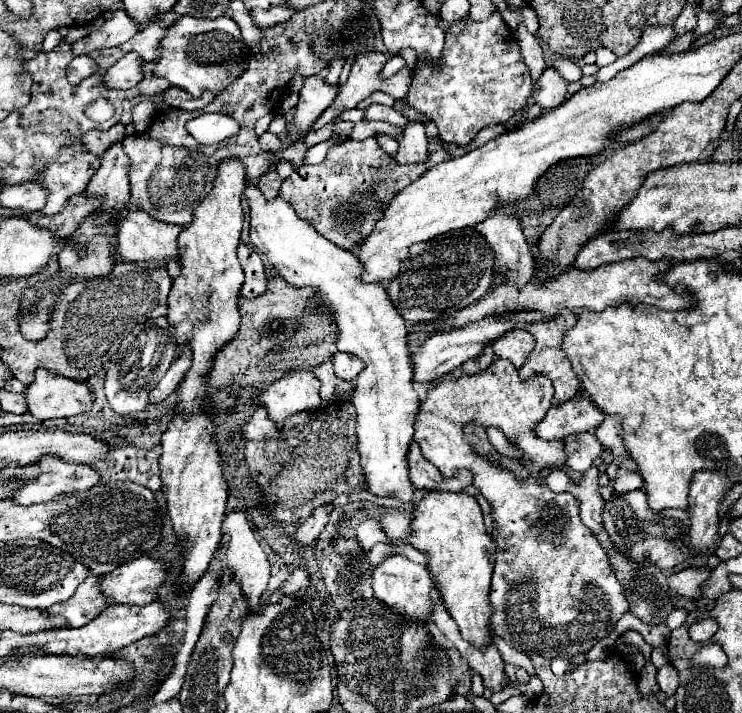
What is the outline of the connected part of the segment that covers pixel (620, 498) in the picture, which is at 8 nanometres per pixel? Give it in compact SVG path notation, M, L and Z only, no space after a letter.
M642 489L616 495L612 501L606 501L604 507L604 527L610 535L610 541L618 553L628 557L634 563L652 563L660 571L668 571L674 565L692 557L694 549L690 543L690 517L682 509L668 509L662 513L652 513L646 503L646 493Z

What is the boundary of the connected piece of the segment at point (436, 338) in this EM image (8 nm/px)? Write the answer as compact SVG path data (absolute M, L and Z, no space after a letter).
M510 313L506 319L494 319L494 317L486 317L482 321L458 327L458 329L450 329L450 331L442 331L432 335L422 349L412 355L412 369L414 369L414 381L418 383L432 383L438 381L442 375L450 373L454 367L460 367L462 363L466 363L468 359L476 359L486 345L494 343L498 337L514 331L514 329L526 329L528 325L536 323L536 321L550 321L550 315L542 315L542 313Z

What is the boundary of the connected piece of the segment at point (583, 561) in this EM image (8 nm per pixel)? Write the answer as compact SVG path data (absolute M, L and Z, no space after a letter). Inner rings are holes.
M496 359L492 367L478 375L462 375L456 381L444 377L434 387L430 387L428 399L420 405L414 423L414 441L420 445L422 455L430 463L434 463L444 477L452 477L458 469L468 469L472 473L472 485L486 497L492 507L494 521L498 525L498 529L494 529L492 533L498 551L490 591L490 601L494 607L494 633L520 653L538 653L546 659L572 659L574 655L588 653L600 639L608 637L616 629L618 619L628 611L628 601L626 591L618 583L612 563L608 561L608 553L600 547L596 535L592 535L592 531L588 531L588 527L584 527L580 519L580 501L572 493L554 493L542 479L544 471L566 465L564 441L542 441L534 433L536 425L552 407L552 397L552 381L548 381L544 375L520 379L518 369L512 363L508 363L506 359ZM468 423L500 429L506 439L522 451L524 461L532 465L528 477L518 479L514 473L502 469L498 463L488 461L488 457L476 453L462 433L464 425Z

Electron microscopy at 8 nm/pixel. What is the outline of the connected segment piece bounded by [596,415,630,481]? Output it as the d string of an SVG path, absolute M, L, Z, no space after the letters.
M606 415L604 423L600 423L600 427L596 429L596 437L602 443L602 447L612 449L612 453L614 453L614 459L608 467L608 477L614 481L618 477L618 469L620 469L622 461L630 459L630 453L624 445L624 439L622 439L622 419L620 419L620 415Z

